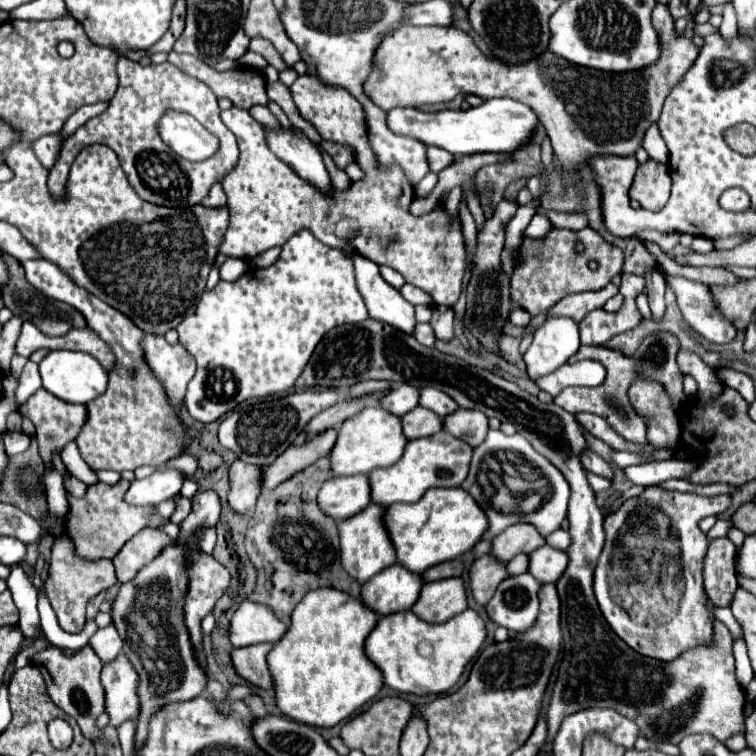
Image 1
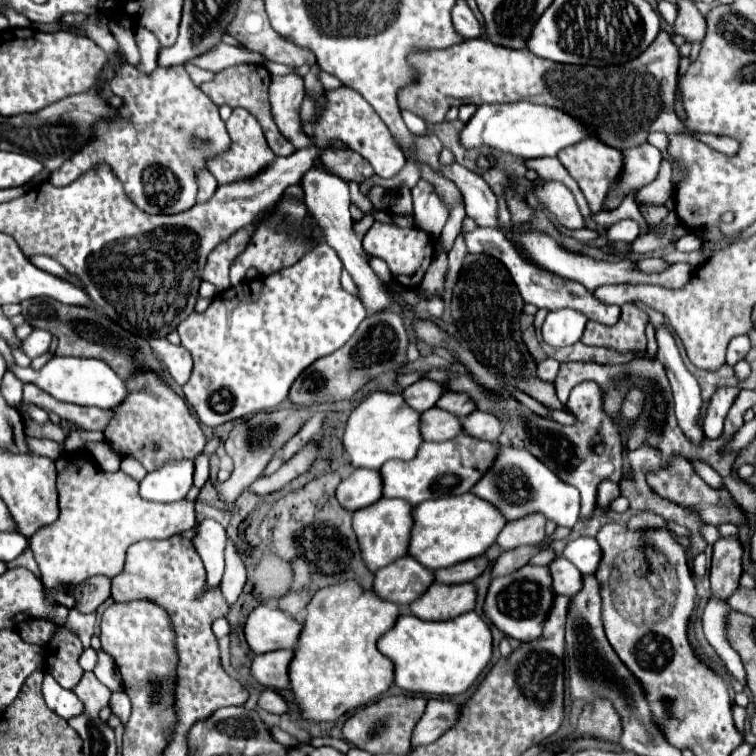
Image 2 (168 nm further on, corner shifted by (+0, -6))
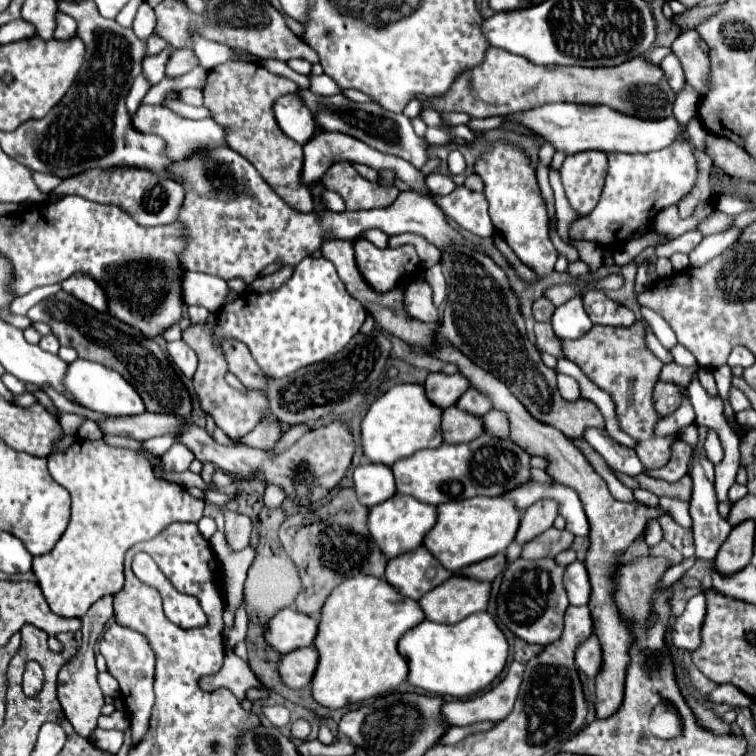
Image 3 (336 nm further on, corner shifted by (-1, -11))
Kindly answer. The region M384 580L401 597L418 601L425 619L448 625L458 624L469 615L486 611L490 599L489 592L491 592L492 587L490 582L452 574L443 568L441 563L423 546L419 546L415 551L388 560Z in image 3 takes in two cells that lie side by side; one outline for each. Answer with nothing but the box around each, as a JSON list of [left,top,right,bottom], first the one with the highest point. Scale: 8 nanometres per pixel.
[[384,546,452,601],[418,574,491,624]]

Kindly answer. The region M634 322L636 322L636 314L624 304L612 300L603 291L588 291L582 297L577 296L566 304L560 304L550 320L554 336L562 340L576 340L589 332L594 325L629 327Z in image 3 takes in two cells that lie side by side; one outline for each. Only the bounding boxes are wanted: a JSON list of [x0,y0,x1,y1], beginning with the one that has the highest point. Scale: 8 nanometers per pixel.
[[582,291,636,327],[550,297,594,340]]

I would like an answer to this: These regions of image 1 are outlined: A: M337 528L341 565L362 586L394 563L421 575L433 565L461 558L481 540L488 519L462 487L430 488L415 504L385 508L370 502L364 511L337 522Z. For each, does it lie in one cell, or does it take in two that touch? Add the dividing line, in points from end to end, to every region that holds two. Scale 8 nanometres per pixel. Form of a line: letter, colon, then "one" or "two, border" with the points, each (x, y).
A: two, border (385, 508), (382, 521), (393, 546), (397, 562)

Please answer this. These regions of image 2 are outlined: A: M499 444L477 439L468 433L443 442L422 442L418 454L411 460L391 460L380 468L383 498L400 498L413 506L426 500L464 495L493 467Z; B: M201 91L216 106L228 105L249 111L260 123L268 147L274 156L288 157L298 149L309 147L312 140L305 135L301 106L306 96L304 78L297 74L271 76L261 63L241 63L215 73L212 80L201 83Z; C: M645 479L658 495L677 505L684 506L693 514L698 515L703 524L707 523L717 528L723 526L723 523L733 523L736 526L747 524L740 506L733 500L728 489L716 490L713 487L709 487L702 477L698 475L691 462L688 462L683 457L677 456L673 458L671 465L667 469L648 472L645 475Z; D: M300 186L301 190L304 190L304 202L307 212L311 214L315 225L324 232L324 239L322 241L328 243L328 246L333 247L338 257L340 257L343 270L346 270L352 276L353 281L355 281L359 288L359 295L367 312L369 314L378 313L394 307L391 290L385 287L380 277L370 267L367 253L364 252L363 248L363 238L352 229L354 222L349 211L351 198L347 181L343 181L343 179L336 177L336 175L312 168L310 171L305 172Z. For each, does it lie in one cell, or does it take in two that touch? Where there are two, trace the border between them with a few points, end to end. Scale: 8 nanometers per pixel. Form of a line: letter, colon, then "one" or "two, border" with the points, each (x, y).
A: one
B: two, border (272, 76), (268, 88), (271, 118), (279, 132), (296, 149)
C: one
D: one

